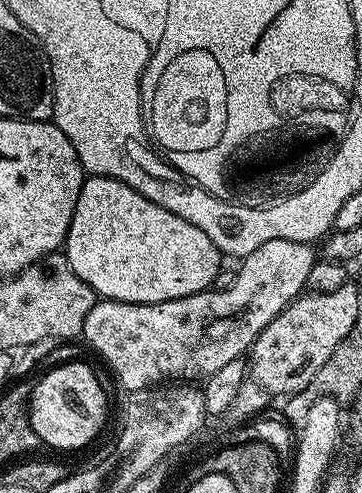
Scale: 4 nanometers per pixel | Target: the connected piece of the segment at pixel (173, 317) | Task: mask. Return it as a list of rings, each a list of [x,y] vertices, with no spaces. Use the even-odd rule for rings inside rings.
[[[280,239],[279,241],[267,241],[263,245],[259,245],[259,249],[255,249],[255,253],[244,256],[240,260],[241,267],[236,268],[237,276],[235,277],[235,285],[231,285],[231,289],[223,289],[222,291],[207,290],[200,291],[194,295],[187,297],[179,297],[178,299],[168,299],[162,303],[124,303],[123,301],[115,301],[114,299],[101,299],[91,309],[91,313],[87,313],[85,318],[85,330],[83,339],[86,339],[103,358],[109,362],[109,367],[113,370],[113,375],[119,382],[125,386],[126,392],[141,391],[150,385],[161,385],[166,381],[197,381],[202,377],[208,377],[216,373],[219,369],[223,369],[223,365],[231,365],[231,361],[241,359],[253,346],[253,342],[259,337],[259,333],[265,326],[284,309],[286,305],[292,303],[298,295],[306,290],[308,281],[308,273],[311,272],[312,266],[319,260],[317,254],[313,252],[314,248],[307,243],[299,241],[287,241]]]

